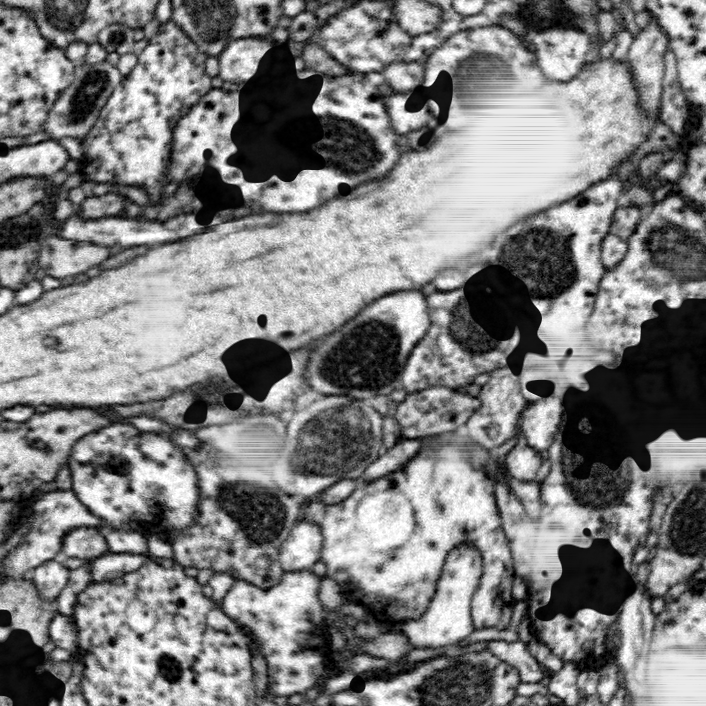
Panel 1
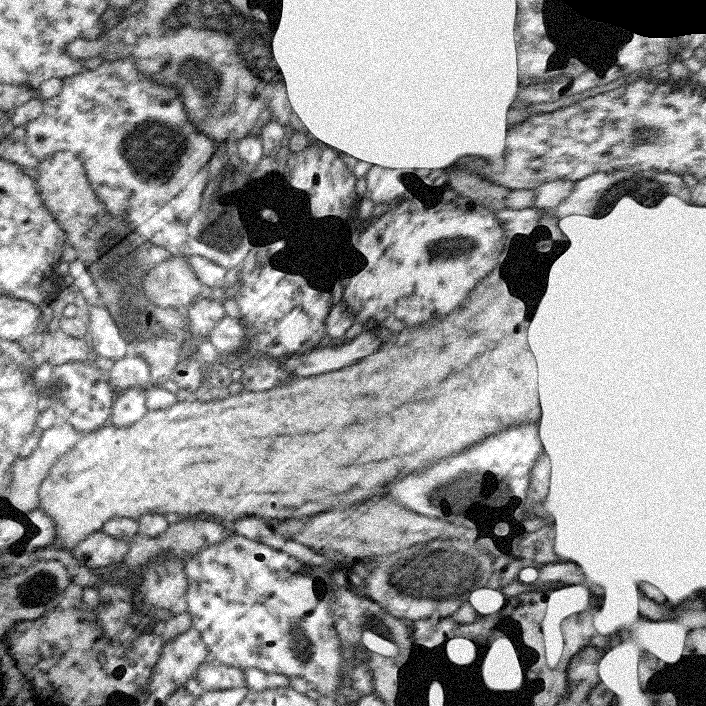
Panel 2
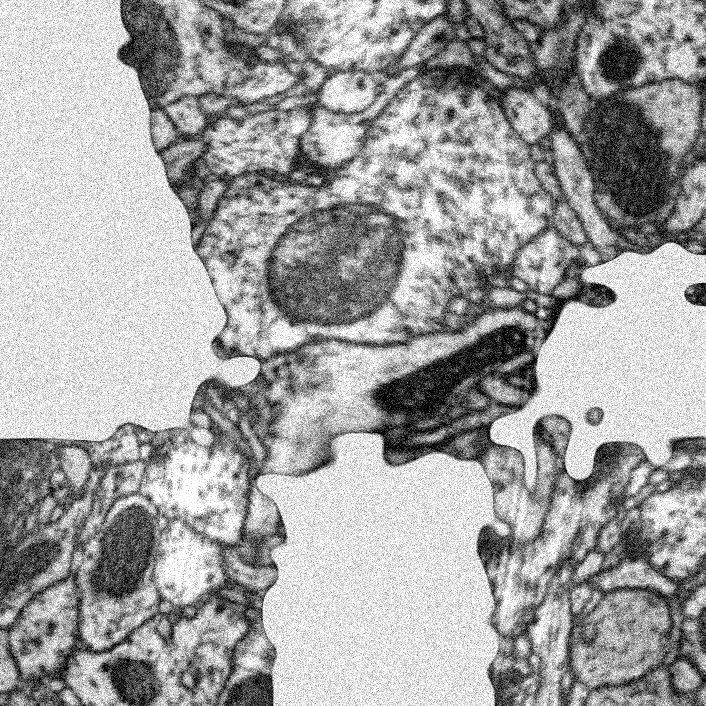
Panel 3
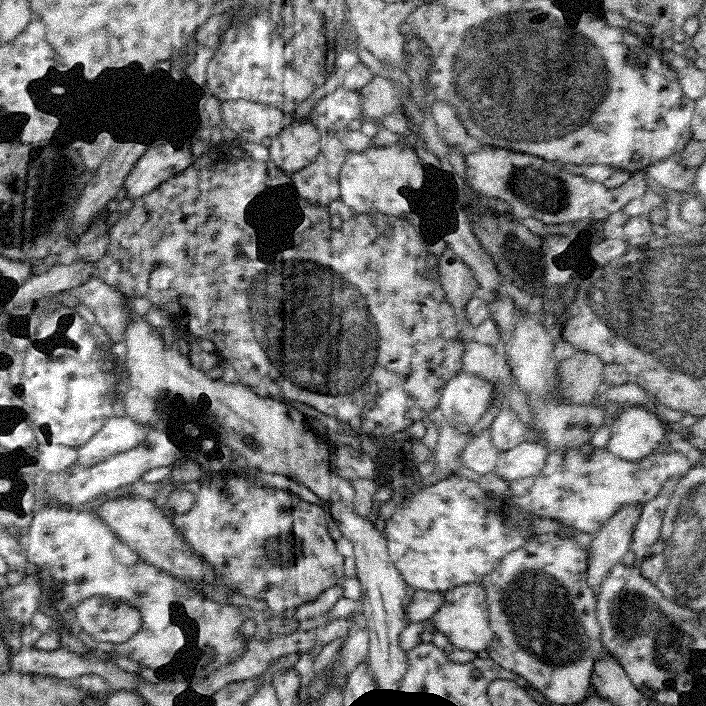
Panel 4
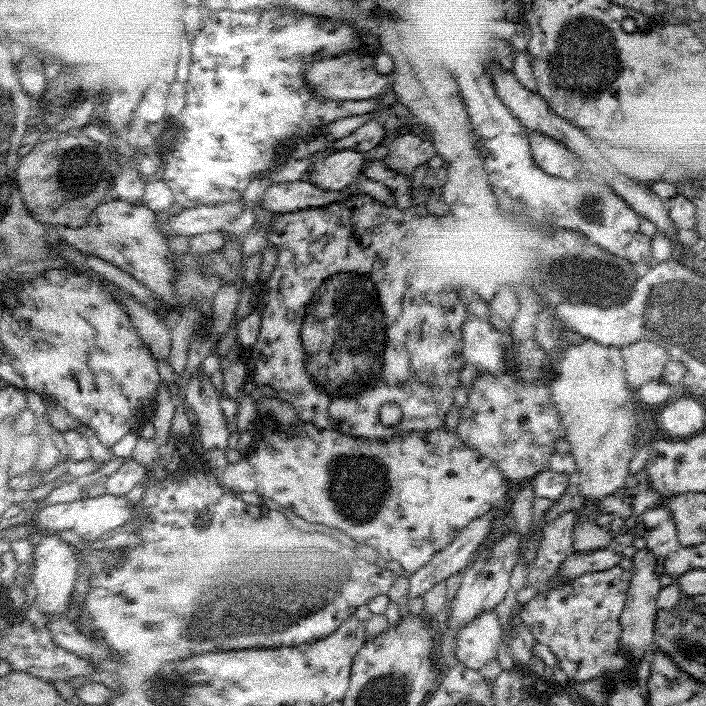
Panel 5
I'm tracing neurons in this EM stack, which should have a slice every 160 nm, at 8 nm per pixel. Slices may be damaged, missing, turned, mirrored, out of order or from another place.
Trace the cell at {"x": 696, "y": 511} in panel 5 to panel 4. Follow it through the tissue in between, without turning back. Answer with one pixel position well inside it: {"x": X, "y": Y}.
{"x": 582, "y": 487}

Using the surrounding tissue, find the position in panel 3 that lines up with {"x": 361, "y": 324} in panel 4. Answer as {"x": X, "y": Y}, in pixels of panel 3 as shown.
{"x": 282, "y": 251}

